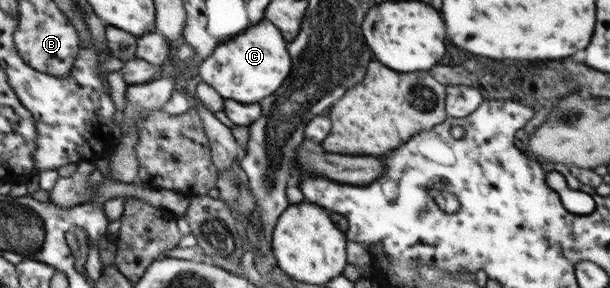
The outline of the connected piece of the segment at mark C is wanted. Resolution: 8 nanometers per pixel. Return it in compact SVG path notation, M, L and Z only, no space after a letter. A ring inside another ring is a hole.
M260 21L248 27L244 33L224 41L195 71L195 80L212 86L225 100L244 104L260 103L266 95L274 93L292 69L290 55L286 51L286 41L282 33L270 21Z

